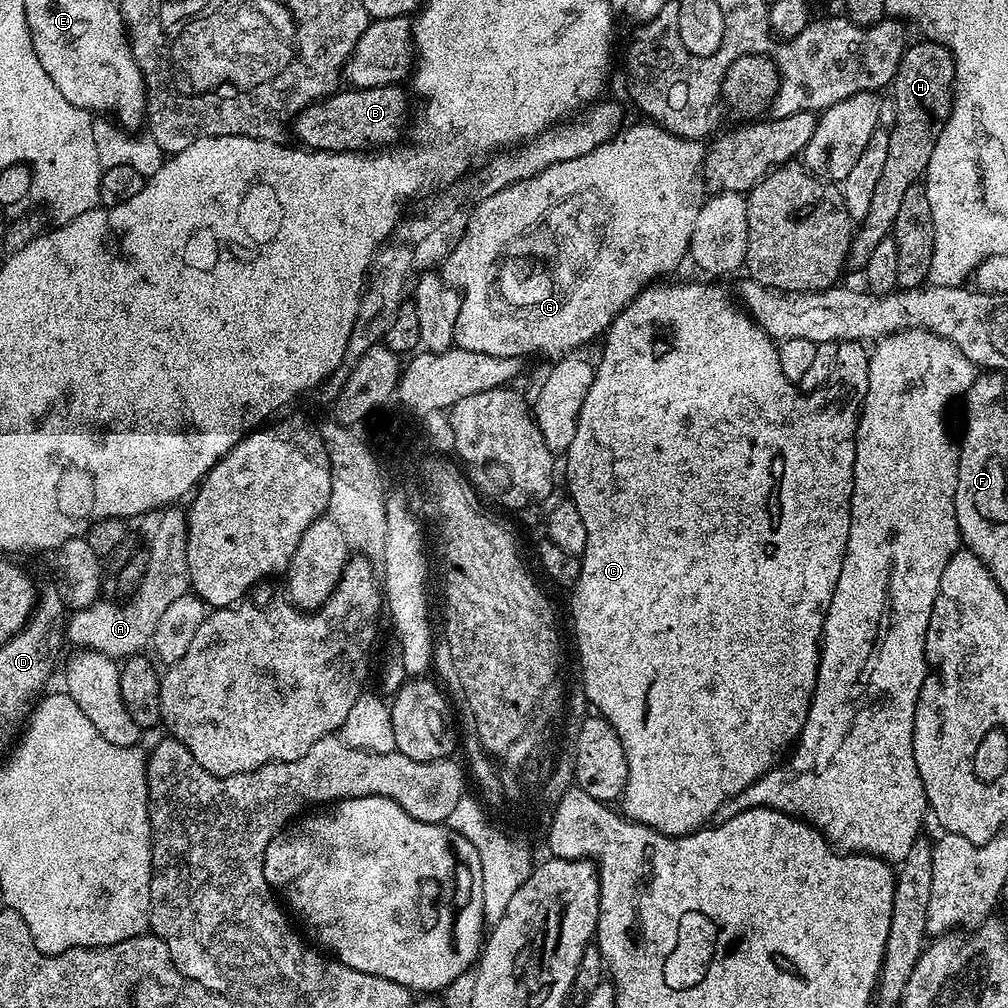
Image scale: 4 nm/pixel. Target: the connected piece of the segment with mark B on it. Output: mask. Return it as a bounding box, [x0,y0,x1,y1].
[290,84,408,152]

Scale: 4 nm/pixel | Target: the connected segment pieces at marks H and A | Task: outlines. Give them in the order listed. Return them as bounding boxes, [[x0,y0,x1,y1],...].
[[848,38,955,270],[66,506,189,658]]

